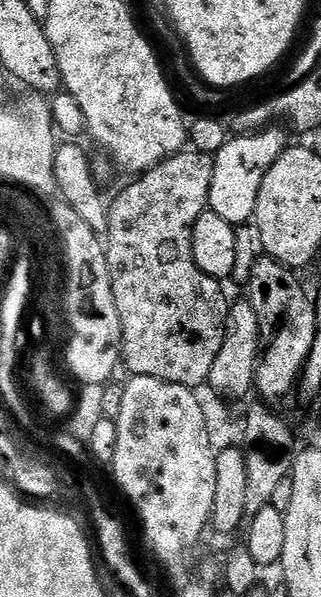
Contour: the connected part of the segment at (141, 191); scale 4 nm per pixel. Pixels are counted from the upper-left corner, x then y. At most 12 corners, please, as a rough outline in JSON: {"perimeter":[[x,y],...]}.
{"perimeter":[[188,147],[108,208],[133,377],[194,390],[230,301],[194,263],[213,154]]}

